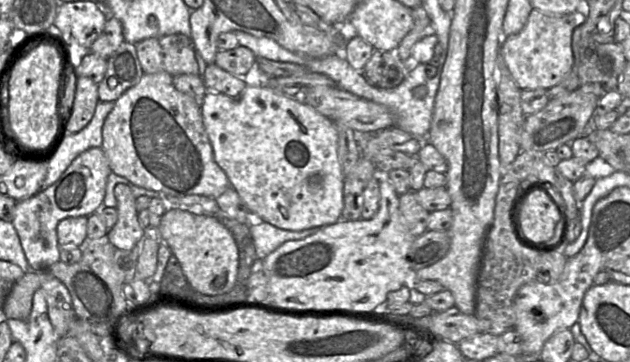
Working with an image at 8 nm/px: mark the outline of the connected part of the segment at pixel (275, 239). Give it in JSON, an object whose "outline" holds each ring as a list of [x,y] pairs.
{"outline":[[[254,219],[248,225],[255,243],[257,259],[261,260],[285,242],[307,238],[321,229],[321,227],[314,227],[303,231],[288,231],[279,229],[261,219]]]}

